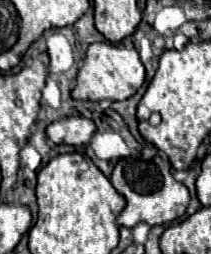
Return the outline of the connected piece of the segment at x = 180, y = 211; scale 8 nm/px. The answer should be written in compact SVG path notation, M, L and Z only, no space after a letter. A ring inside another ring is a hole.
M149 148L149 156L141 154L139 158L119 160L113 168L111 184L127 198L127 206L117 216L117 222L127 228L133 228L139 222L147 222L151 226L173 222L175 218L181 218L189 206L187 186L173 178L169 160L159 156L159 152L151 148Z

